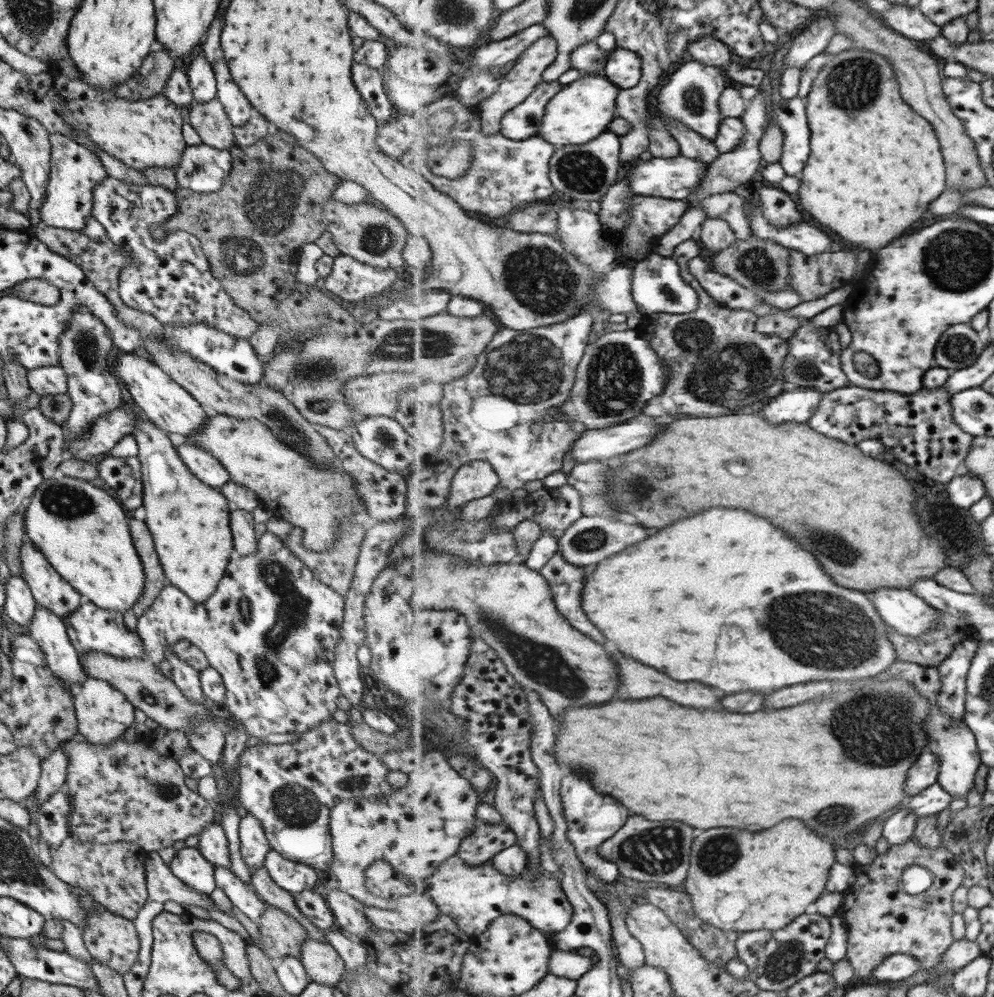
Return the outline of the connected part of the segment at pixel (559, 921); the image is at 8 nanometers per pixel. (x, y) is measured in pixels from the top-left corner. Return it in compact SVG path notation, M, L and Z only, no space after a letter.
M456 855L445 861L425 884L424 900L433 898L438 910L450 914L460 929L472 937L487 932L494 920L507 914L528 919L537 930L548 935L567 929L574 917L575 909L562 887L562 880L548 871L534 878L526 868L521 874L509 876L503 874L493 861L471 866Z

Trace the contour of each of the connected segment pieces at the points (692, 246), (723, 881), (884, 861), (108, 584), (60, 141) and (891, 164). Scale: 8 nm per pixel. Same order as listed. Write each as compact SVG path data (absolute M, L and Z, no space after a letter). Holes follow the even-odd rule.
M695 240L683 242L672 257L679 263L685 282L698 292L698 309L687 314L653 313L643 318L635 329L657 351L670 372L664 393L653 398L644 408L647 416L725 416L759 400L767 402L779 397L789 388L784 377L789 341L757 331L759 316L754 312L721 306L704 289L690 271L690 262L701 254L697 243Z
M791 818L777 828L749 832L739 828L715 828L697 836L689 878L683 886L692 896L696 913L703 921L721 930L752 933L756 930L779 930L809 912L807 908L827 892L831 866L835 865L833 844L821 840L805 822Z
M910 838L906 844L892 846L887 854L879 854L871 864L855 862L853 864L858 881L843 895L843 900L836 914L846 920L849 931L848 957L857 971L857 978L864 980L873 976L888 956L897 953L910 954L921 961L922 969L936 969L940 965L943 954L955 942L951 934L951 916L953 912L953 894L959 886L963 886L965 869L956 855L947 847L926 848ZM913 865L924 866L934 875L934 881L929 890L914 895L909 894L902 886L903 873Z
M61 476L61 478L46 478L34 490L34 493L30 495L29 501L24 507L23 530L29 542L33 544L33 548L39 550L39 554L45 558L46 562L49 562L49 564L57 571L57 574L79 595L85 596L85 598L87 598L89 602L92 602L97 608L115 610L123 613L125 610L129 610L132 607L132 604L137 602L137 599L141 597L143 583L145 583L145 578L143 578L143 568L141 568L141 562L139 562L135 548L133 547L133 544L131 544L130 533L125 520L127 520L127 518L125 518L125 512L123 512L122 505L118 501L115 501L109 494L105 493L105 491L95 487L90 481Z
M48 133L48 141L50 172L45 191L46 197L40 208L42 226L63 227L80 232L87 217L91 217L93 187L108 176L96 154L73 142L68 136Z
M854 48L852 50L845 49L844 52L837 54L831 58L831 61L823 67L821 73L817 76L815 83L808 96L808 122L809 126L813 126L813 154L807 162L807 168L801 179L801 190L799 190L798 198L803 210L807 210L809 214L813 214L821 224L825 224L827 228L831 228L833 232L837 232L839 236L865 246L865 248L885 248L887 244L891 244L895 238L899 238L913 222L917 222L919 218L923 218L923 214L927 212L929 204L933 200L937 200L947 184L945 184L945 162L943 162L943 154L941 154L941 146L937 140L937 134L931 126L931 122L927 122L923 116L919 116L903 98L901 98L901 87L897 80L896 72L889 63L887 57L876 54L872 51Z

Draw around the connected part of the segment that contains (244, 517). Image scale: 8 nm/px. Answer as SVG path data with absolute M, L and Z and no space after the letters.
M234 509L229 514L229 522L231 522L233 548L237 552L237 558L253 555L257 551L258 539L253 534L252 515L241 509Z

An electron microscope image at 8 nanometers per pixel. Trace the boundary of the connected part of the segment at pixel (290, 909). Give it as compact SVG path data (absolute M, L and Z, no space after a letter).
M257 867L250 872L250 883L261 900L293 917L306 930L309 938L313 938L322 943L327 942L323 939L321 931L319 931L321 928L317 928L314 924L311 924L298 911L294 899L289 895L289 892L279 888L272 881L264 867Z

